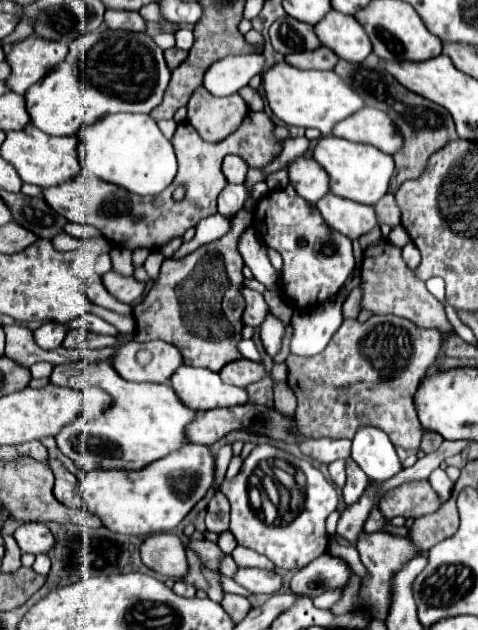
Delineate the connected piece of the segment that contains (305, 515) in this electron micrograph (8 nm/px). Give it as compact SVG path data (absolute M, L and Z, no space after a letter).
M297 458L297 470L305 474L305 504L299 516L293 522L289 522L289 526L269 526L263 520L259 520L259 516L255 514L247 498L247 474L243 470L231 480L225 478L219 486L219 492L223 492L231 502L231 532L237 544L267 556L277 568L287 568L287 570L299 570L307 566L311 560L327 552L329 536L325 532L325 520L339 502L335 486L329 484L325 476L317 468L311 466L307 460Z

